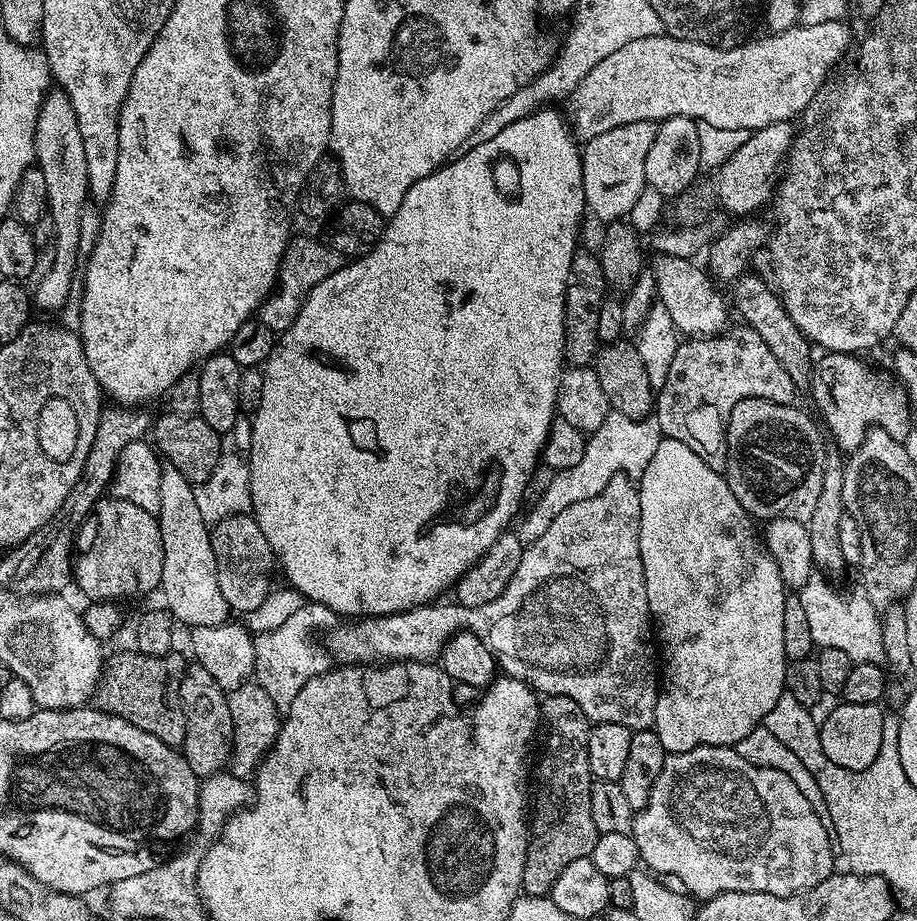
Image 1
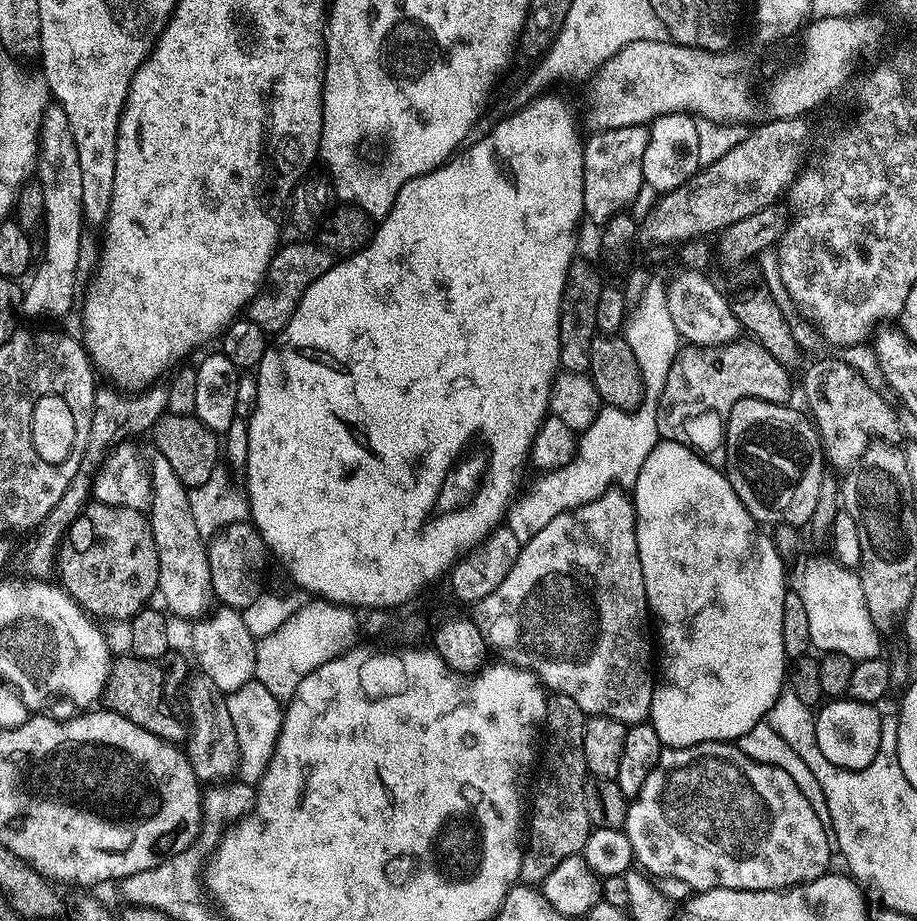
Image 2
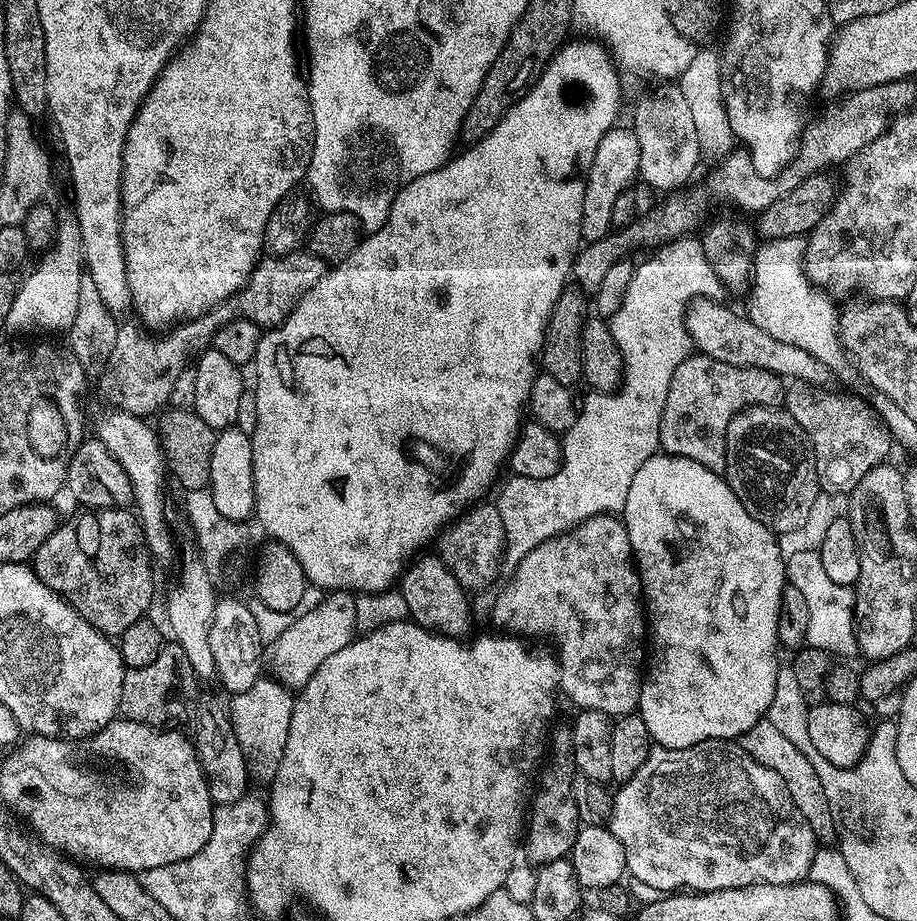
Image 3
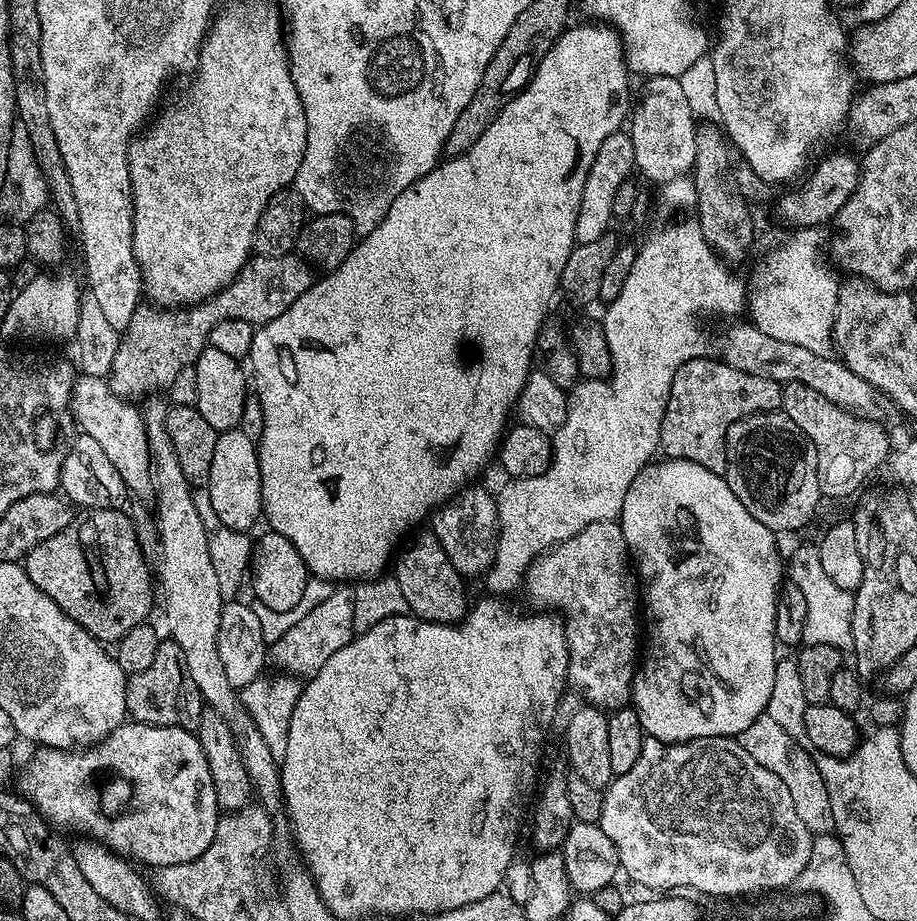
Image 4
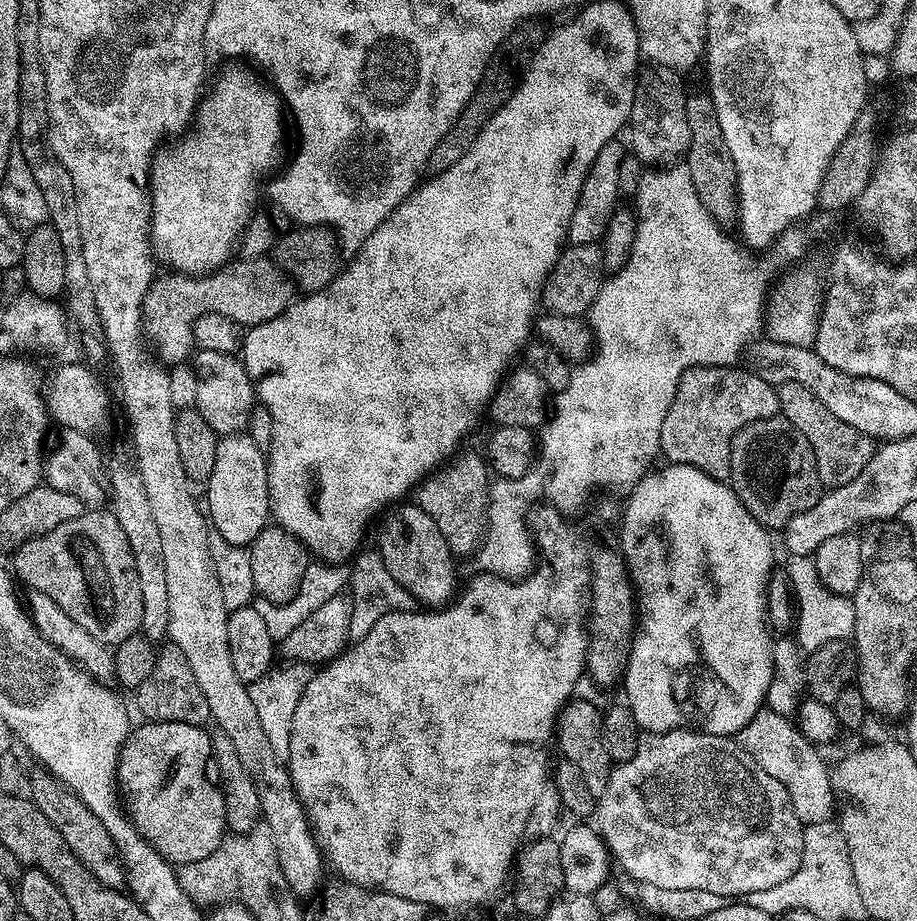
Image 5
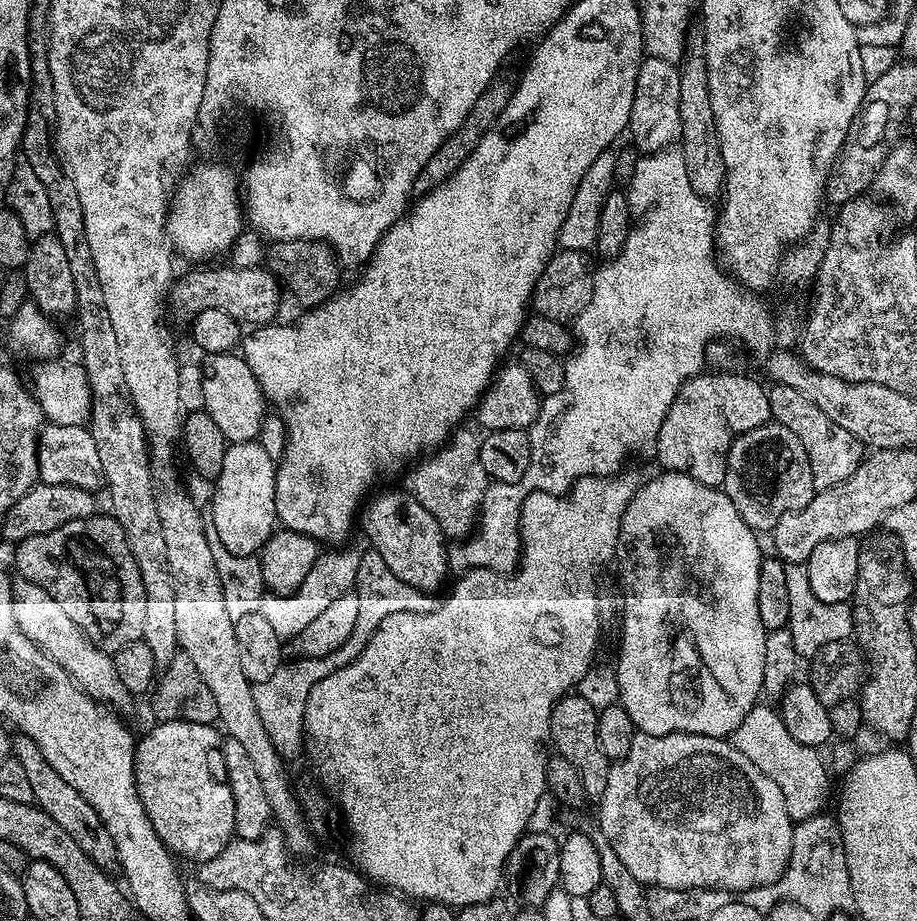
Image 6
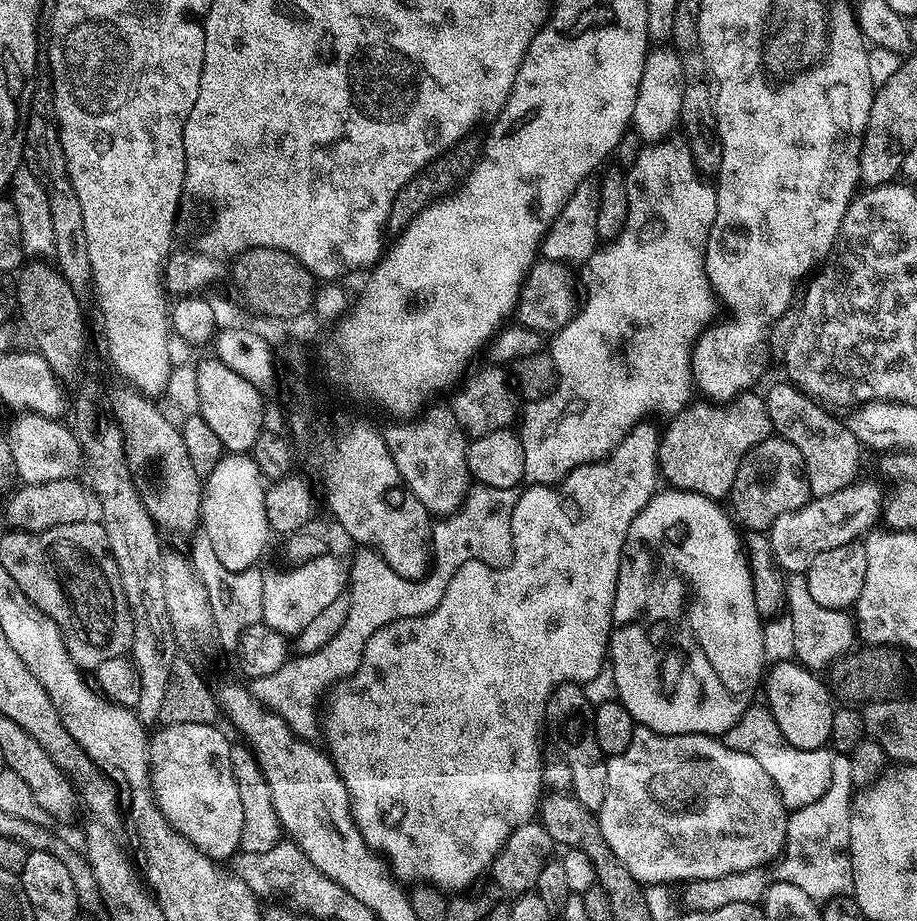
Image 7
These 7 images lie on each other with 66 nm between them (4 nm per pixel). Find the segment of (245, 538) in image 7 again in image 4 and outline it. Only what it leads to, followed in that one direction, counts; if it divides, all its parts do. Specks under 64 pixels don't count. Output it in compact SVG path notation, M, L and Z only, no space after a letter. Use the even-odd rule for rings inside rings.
M239 429L219 433L214 446L210 478L206 491L210 494L211 507L226 528L247 531L261 517L261 474L257 460L257 443Z

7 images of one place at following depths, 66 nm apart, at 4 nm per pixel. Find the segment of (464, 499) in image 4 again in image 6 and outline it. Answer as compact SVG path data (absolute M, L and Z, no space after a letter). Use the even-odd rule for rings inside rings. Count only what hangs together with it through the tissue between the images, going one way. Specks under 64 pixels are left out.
M467 426L457 428L447 443L435 449L427 458L421 459L415 468L416 473L412 476L412 488L410 487L411 495L422 506L426 506L430 514L434 514L445 537L467 537L478 523L480 509L490 488L486 470L482 470L478 436Z

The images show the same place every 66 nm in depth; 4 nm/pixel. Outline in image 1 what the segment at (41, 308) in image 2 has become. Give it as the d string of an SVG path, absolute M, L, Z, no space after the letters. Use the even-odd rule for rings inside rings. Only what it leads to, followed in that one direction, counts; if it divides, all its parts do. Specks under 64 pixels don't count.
M62 90L49 91L42 102L36 127L35 163L46 178L48 195L47 215L52 216L52 265L39 277L34 288L34 304L37 309L45 308L56 312L68 300L72 292L72 279L77 279L76 251L80 248L80 215L84 212L84 203L89 203L88 179L86 178L86 154L82 154L82 134L78 134L78 118L74 106L70 106L68 95Z

